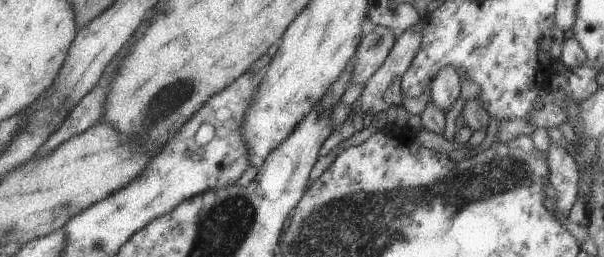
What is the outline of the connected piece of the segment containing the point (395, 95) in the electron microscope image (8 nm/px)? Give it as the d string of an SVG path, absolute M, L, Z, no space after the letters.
M421 18L421 21L418 23L407 27L402 33L398 33L389 56L385 59L381 68L371 76L362 88L362 94L358 100L361 101L361 110L365 115L367 113L375 115L381 110L386 111L392 105L395 106L397 104L399 106L402 104L402 78L407 70L409 70L417 51L421 48L425 25L425 19Z

